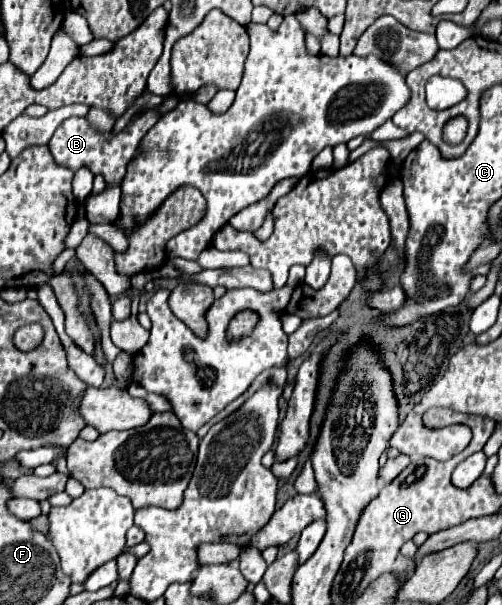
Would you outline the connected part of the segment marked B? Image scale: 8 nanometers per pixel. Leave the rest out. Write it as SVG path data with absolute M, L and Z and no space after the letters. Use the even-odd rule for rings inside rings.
M148 110L134 124L124 128L120 134L112 134L112 132L102 134L102 132L90 128L86 118L68 118L54 132L48 146L50 146L54 160L60 166L64 166L68 170L78 170L82 166L88 166L94 174L104 174L106 184L120 184L124 178L124 172L126 172L126 164L132 160L142 136L156 124L156 120L158 120L158 114Z

